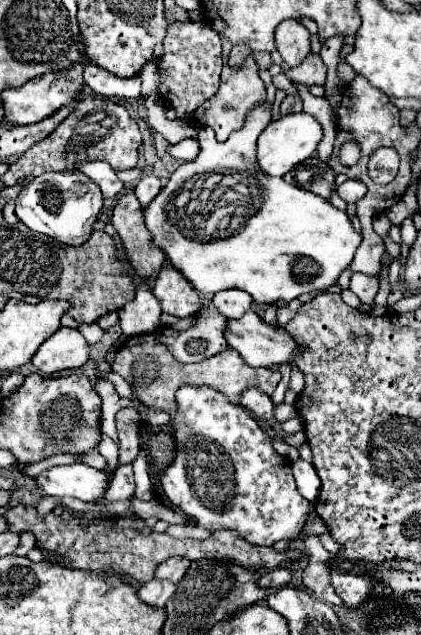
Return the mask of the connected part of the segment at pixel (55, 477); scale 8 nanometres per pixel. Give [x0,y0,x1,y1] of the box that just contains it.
[36,435,118,501]

